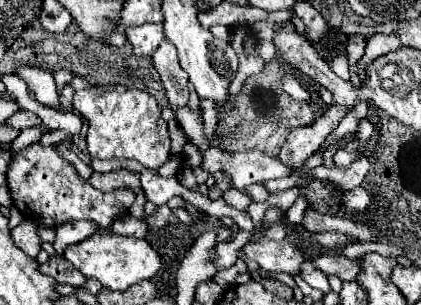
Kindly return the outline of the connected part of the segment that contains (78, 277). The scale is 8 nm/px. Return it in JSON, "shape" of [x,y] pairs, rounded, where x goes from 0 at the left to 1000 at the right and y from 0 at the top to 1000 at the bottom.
{"shape":[[[124,839],[109,866],[95,866],[95,892],[109,905],[128,905],[128,918],[138,918],[143,931],[204,931],[204,905],[195,905],[195,892],[185,892],[152,839]]]}

